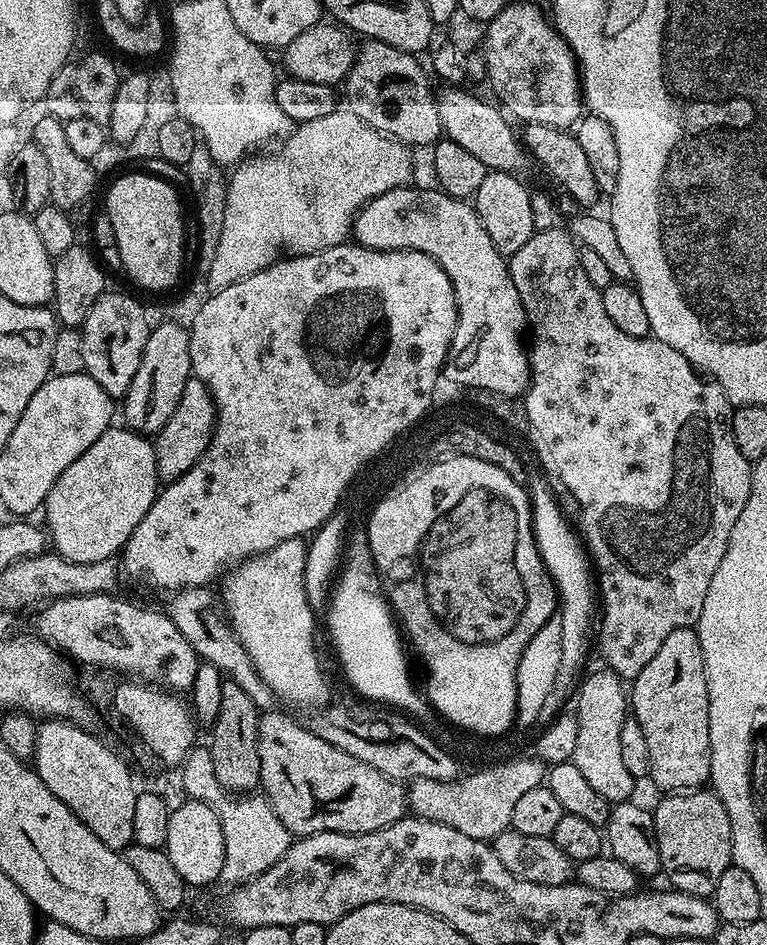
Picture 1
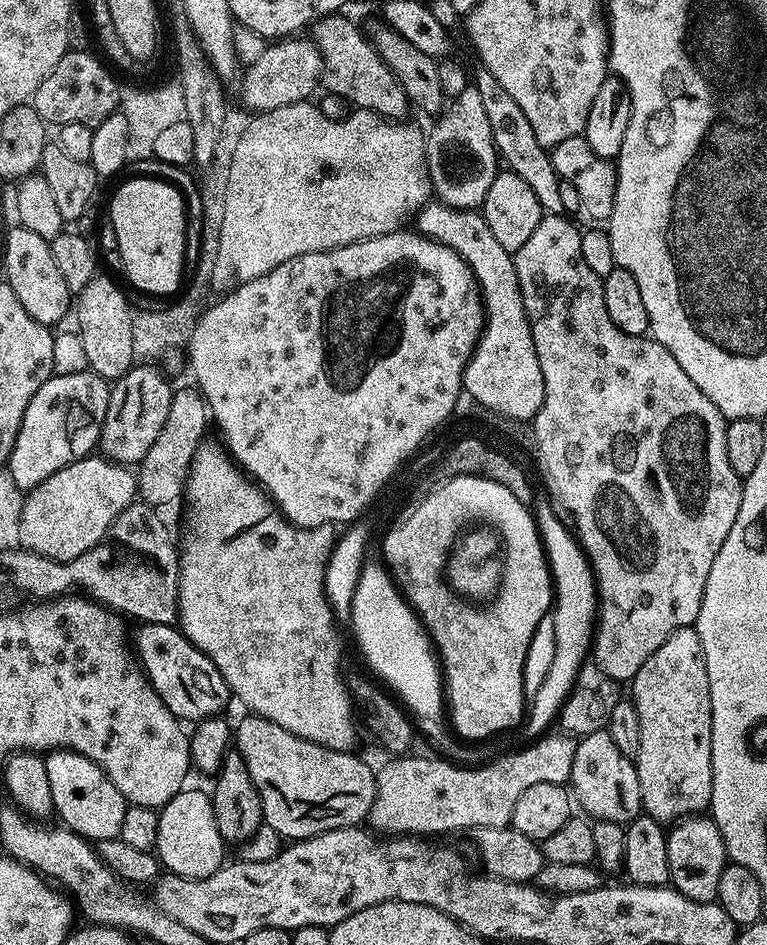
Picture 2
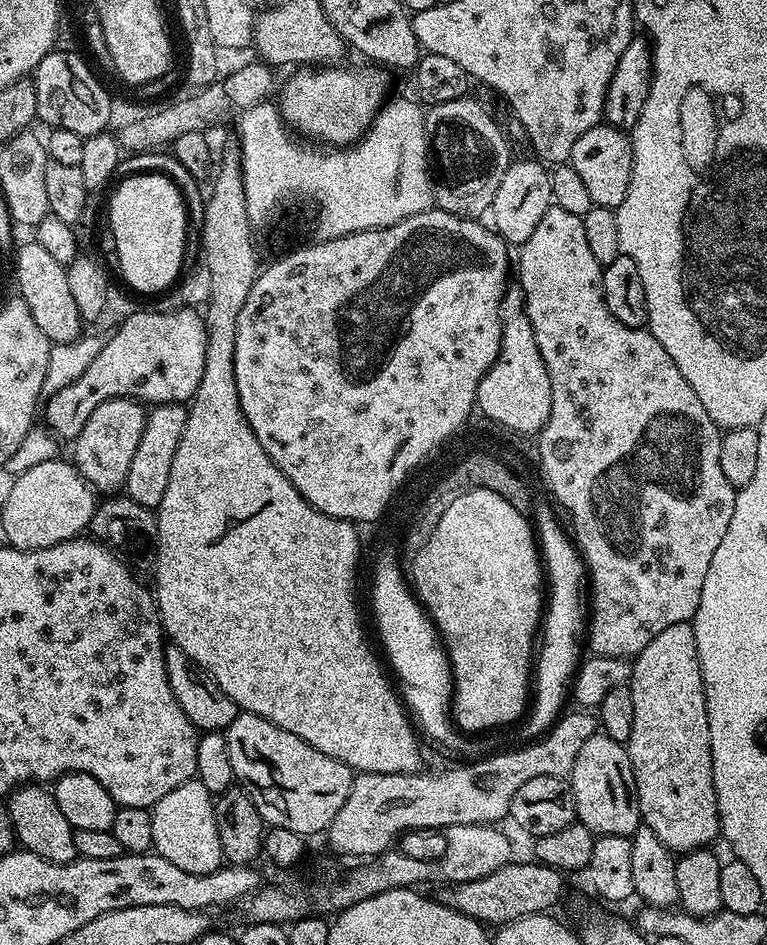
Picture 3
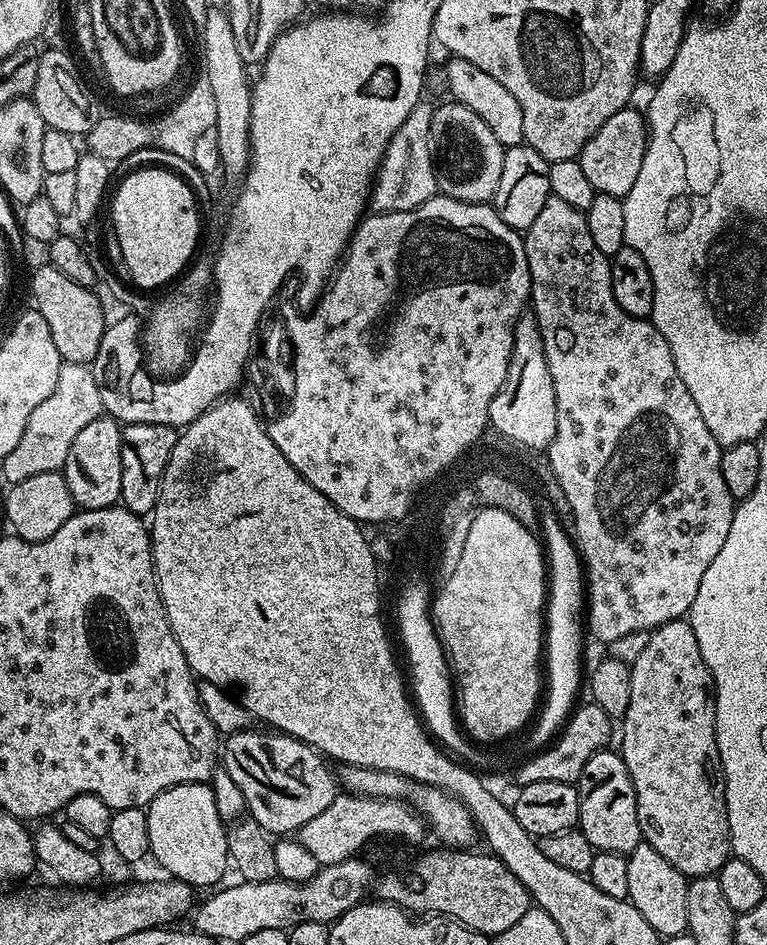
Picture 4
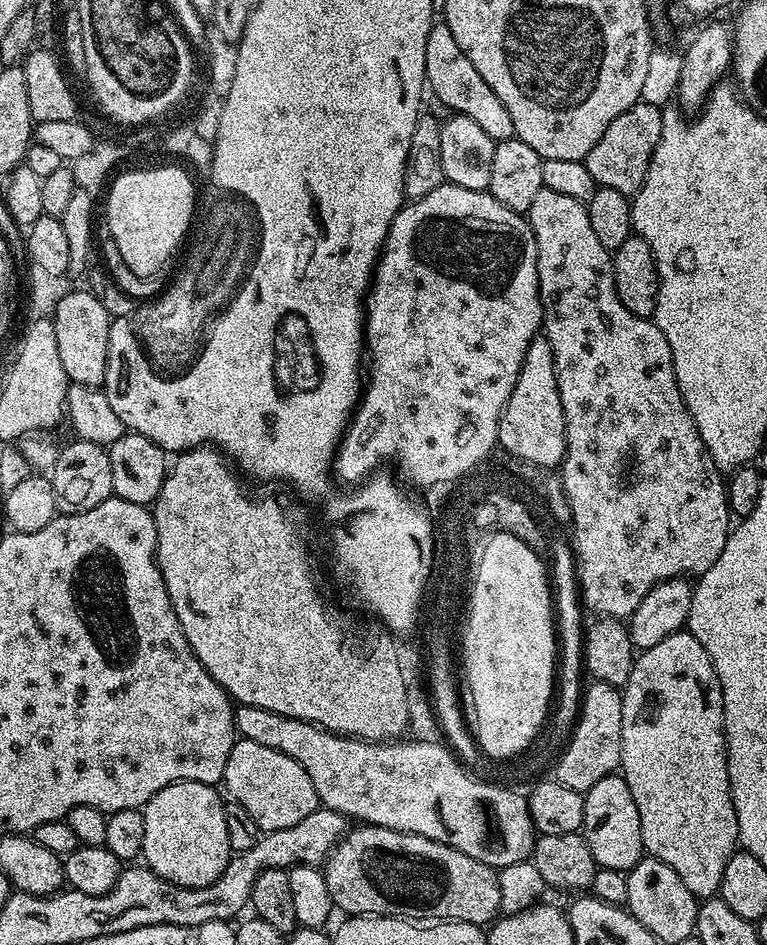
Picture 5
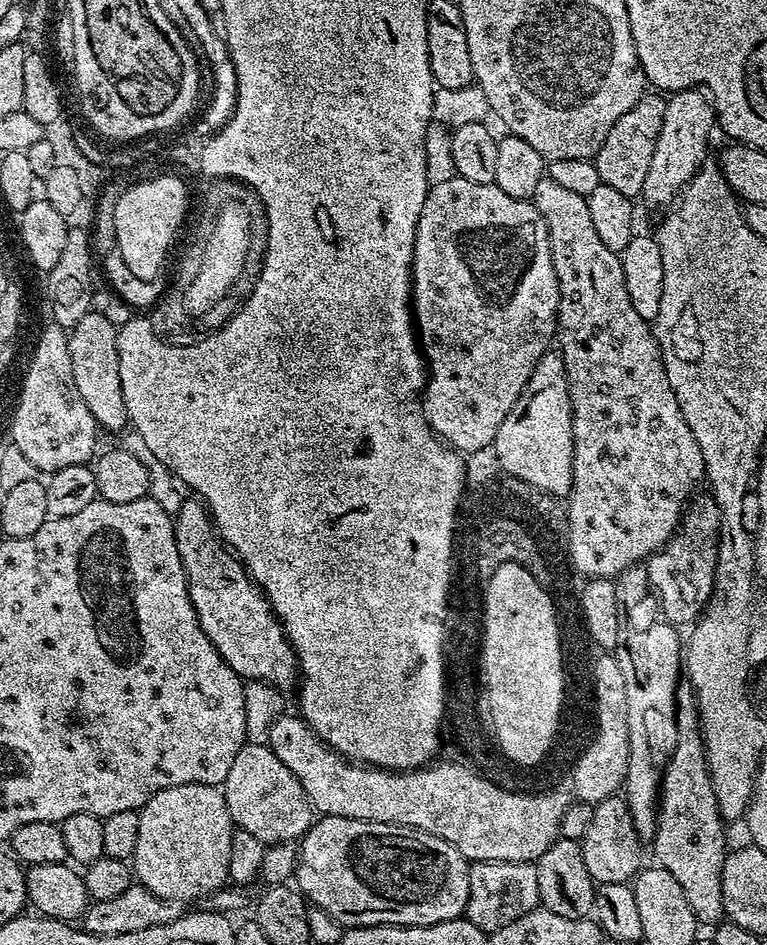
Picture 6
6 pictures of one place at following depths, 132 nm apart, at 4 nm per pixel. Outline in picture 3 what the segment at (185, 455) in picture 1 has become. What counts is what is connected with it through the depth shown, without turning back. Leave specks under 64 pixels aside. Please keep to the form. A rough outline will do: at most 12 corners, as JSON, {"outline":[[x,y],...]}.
{"outline":[[183,403],[145,415],[126,495],[160,507],[186,430]]}

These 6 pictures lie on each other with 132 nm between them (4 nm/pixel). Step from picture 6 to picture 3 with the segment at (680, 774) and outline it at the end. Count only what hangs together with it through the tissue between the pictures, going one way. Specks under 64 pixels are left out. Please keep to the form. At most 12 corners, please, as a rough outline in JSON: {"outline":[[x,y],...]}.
{"outline":[[691,623],[632,664],[626,747],[643,827],[721,835]]}

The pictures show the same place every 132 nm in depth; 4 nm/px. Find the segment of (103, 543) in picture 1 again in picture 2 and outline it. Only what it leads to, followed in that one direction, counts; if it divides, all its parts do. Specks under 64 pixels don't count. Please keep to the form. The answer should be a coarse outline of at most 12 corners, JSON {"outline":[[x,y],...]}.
{"outline":[[89,454],[27,489],[19,543],[77,560],[109,531],[125,465]]}

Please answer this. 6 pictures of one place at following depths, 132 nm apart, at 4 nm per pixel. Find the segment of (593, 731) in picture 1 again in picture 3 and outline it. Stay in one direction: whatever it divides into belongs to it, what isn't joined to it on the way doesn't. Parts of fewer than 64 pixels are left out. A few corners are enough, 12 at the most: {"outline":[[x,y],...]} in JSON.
{"outline":[[603,734],[570,773],[576,820],[596,836],[642,827],[625,745]]}

